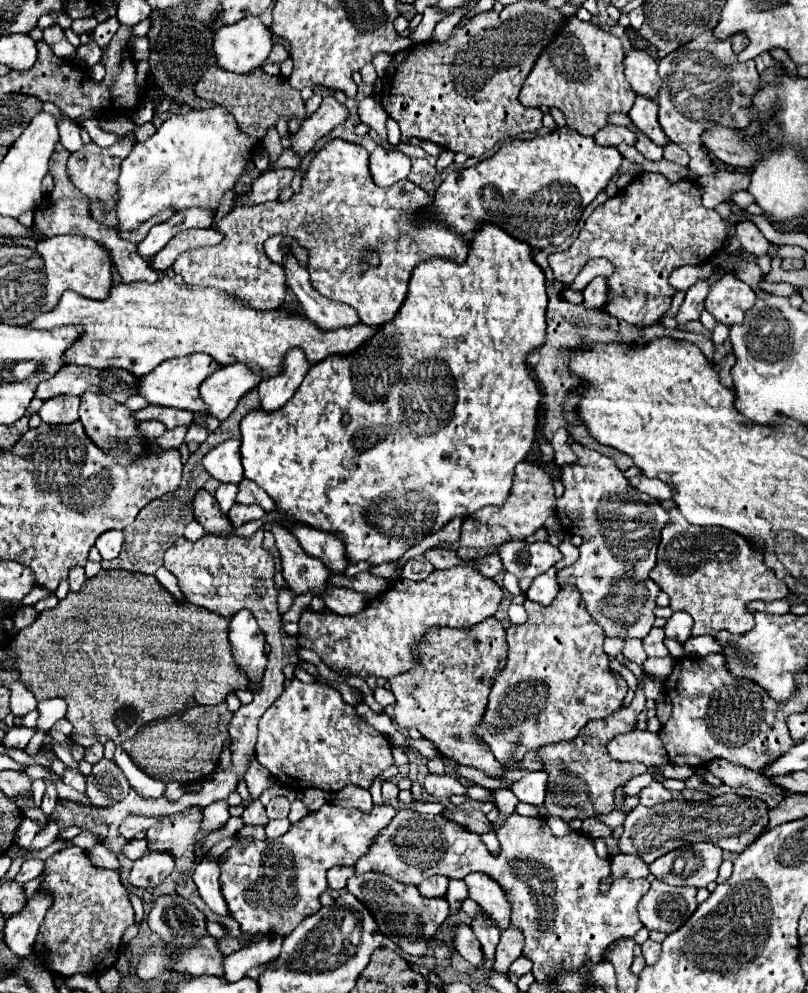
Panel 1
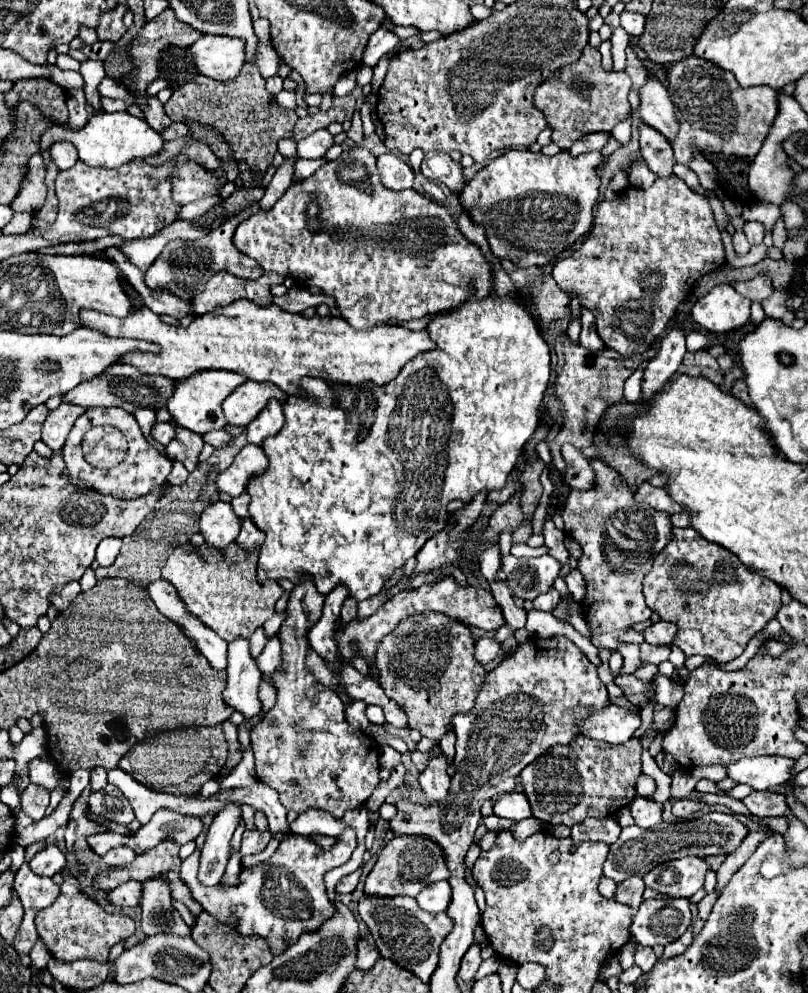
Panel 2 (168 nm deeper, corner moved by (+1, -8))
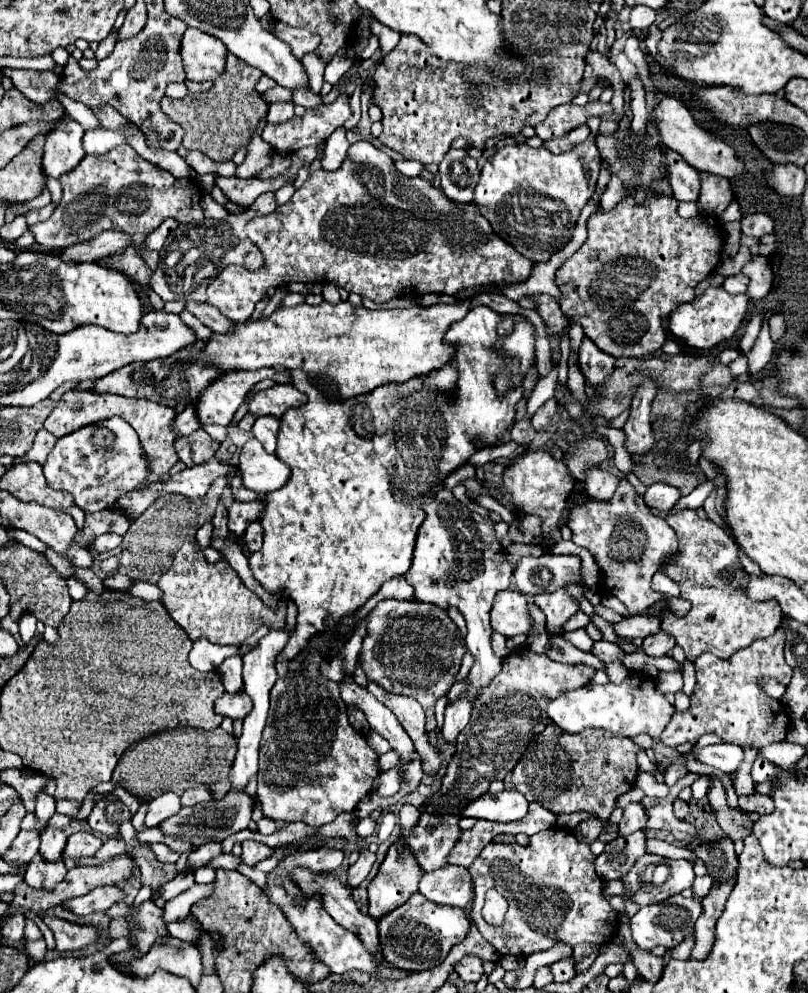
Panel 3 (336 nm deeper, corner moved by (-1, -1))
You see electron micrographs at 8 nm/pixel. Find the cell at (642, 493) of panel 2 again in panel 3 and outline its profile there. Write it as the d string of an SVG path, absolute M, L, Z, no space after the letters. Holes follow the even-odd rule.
M653 483L653 485L647 489L647 493L643 495L643 499L645 499L645 503L647 503L651 509L671 511L671 509L677 505L677 501L681 499L681 493L679 493L675 487L667 485L667 483Z

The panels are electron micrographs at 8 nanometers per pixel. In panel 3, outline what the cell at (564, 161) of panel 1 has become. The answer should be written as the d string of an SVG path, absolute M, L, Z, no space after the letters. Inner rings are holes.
M585 141L561 155L555 155L543 147L529 147L525 143L505 145L497 149L493 157L485 163L481 179L475 187L475 203L479 205L483 217L499 233L499 237L513 245L521 255L529 257L533 263L549 261L553 253L561 251L571 241L577 217L595 191L599 169L599 153L595 143L591 141Z

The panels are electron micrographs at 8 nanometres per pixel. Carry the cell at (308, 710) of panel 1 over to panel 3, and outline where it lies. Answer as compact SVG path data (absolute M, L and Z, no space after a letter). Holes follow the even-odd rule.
M309 653L303 661L303 671L277 679L271 689L271 709L259 753L257 799L261 803L263 815L267 819L273 819L277 825L303 821L311 827L321 827L325 823L331 823L339 813L351 813L357 803L373 791L373 783L381 773L379 753L369 747L363 733L351 727L347 719L347 705L339 693L339 683L333 683L319 673L319 661L319 653Z

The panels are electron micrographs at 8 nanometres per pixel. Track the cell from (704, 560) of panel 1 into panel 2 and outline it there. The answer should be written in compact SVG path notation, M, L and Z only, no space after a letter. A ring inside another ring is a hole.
M673 528L673 540L659 552L651 572L643 580L643 594L649 608L659 612L661 620L679 624L673 644L679 646L685 656L711 656L717 658L717 662L731 662L739 658L747 642L759 630L763 630L763 626L775 618L777 610L781 608L779 584L749 572L733 552L701 538L693 528Z

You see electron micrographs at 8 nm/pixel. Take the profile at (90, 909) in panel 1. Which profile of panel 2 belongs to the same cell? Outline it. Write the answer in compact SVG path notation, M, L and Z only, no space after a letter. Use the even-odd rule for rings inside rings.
M61 870L61 876L63 884L57 902L41 912L39 936L55 960L95 960L105 964L111 946L123 938L129 938L135 932L135 920L125 914L105 912L105 908L97 900L81 890L81 882L69 870Z

